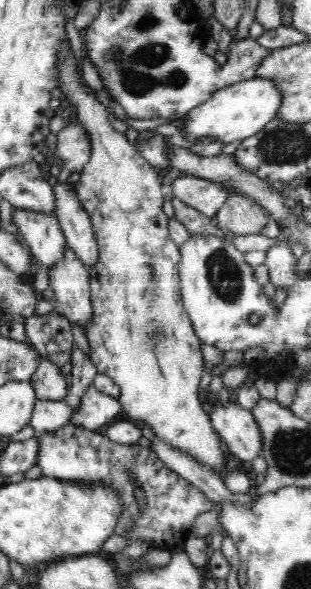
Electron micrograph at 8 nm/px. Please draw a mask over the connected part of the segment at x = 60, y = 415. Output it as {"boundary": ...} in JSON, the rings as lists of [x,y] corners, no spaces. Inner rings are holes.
{"boundary":[[[36,400],[31,425],[35,432],[53,432],[67,423],[71,423],[74,410],[65,400]]]}

